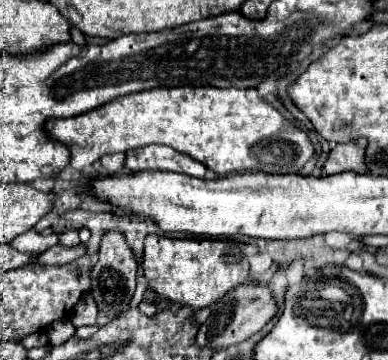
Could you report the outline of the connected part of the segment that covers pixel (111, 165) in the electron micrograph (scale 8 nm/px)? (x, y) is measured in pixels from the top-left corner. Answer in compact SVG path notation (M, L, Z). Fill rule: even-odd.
M114 153L114 155L104 155L100 159L102 167L108 171L108 173L118 173L122 167L124 167L124 153Z

